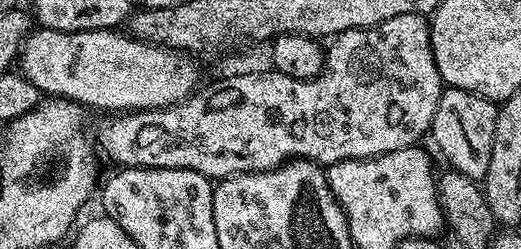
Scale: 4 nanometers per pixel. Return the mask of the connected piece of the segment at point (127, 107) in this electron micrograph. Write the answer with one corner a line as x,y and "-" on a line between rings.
37,27
24,40
18,68
41,94
75,100
88,110
101,108
108,112
104,114
127,114
133,110
169,108
187,100
201,83
192,60
195,59
183,51
135,40
124,30
59,32

